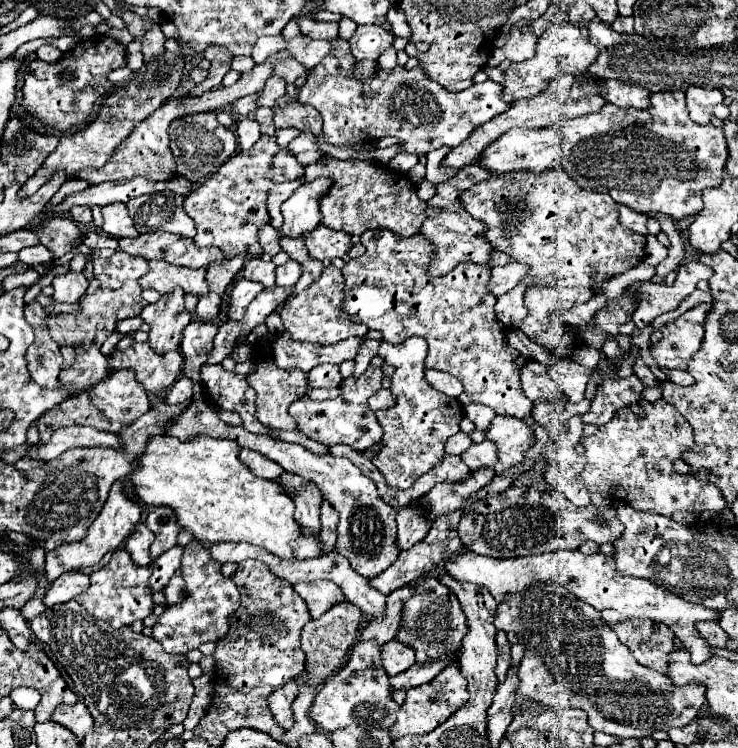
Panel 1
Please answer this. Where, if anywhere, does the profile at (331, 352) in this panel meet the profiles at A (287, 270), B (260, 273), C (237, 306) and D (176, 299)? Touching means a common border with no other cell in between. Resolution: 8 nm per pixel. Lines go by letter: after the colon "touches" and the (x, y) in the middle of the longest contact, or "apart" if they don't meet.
A: apart
B: apart
C: apart
D: apart

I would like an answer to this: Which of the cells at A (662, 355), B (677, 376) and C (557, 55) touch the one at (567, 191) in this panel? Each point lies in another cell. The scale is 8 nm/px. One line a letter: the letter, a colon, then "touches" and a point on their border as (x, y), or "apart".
A: apart
B: apart
C: apart

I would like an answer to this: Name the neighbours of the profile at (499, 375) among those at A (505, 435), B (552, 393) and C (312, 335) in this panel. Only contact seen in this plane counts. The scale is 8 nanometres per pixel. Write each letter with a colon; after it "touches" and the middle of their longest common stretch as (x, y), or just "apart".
A: touches (509, 416)
B: touches (523, 389)
C: touches (342, 303)

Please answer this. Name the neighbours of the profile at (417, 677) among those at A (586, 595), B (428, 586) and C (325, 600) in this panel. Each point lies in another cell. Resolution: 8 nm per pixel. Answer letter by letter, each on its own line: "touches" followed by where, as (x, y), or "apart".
A: apart
B: touches (435, 658)
C: apart

